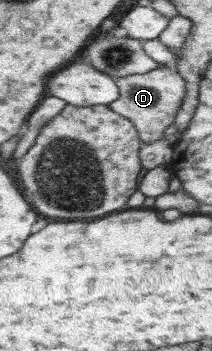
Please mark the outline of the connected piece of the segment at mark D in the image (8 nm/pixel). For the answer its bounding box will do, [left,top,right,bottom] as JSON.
[109,65,187,142]

